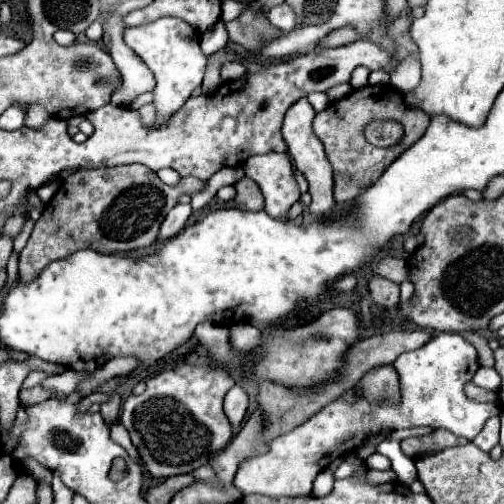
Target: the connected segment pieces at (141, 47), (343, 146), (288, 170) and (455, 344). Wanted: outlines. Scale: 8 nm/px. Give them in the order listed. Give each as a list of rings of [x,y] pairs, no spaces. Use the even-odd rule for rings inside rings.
[[[158,18],[156,22],[150,24],[126,28],[124,40],[146,62],[146,66],[152,70],[156,78],[156,88],[152,92],[156,108],[154,126],[164,128],[170,122],[170,118],[186,104],[192,90],[202,84],[208,58],[202,54],[198,36],[190,28],[190,24],[178,18]]]
[[[372,84],[356,88],[340,100],[332,100],[328,104],[328,108],[324,112],[316,114],[316,118],[314,118],[314,134],[322,140],[326,158],[334,170],[334,200],[338,204],[350,204],[366,188],[370,188],[402,152],[406,152],[414,142],[418,142],[424,136],[424,132],[430,124],[430,116],[424,110],[408,108],[404,104],[402,92],[396,90],[394,86],[388,84],[388,88],[378,94],[372,90],[376,90],[376,88],[372,88]],[[376,118],[398,120],[406,132],[402,142],[396,146],[390,146],[390,148],[376,148],[376,146],[368,144],[362,130],[368,122],[372,122]]]
[[[288,154],[250,156],[244,164],[246,176],[260,186],[266,206],[264,210],[274,218],[286,218],[290,206],[300,200],[300,190],[294,180],[294,168]]]
[[[440,332],[424,346],[400,354],[396,360],[396,370],[402,388],[400,406],[374,406],[362,396],[354,404],[348,404],[342,396],[338,396],[314,418],[308,418],[298,428],[272,440],[268,454],[242,462],[234,478],[238,490],[244,494],[264,494],[272,498],[310,496],[316,476],[328,464],[348,452],[356,452],[366,436],[376,434],[382,428],[432,426],[446,428],[456,436],[474,440],[474,436],[484,428],[486,420],[502,412],[498,404],[480,404],[464,396],[464,384],[472,380],[474,372],[478,370],[478,358],[476,348],[460,334]]]

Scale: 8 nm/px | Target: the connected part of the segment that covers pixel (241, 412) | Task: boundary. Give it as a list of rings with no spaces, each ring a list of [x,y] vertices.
[[[232,386],[224,398],[224,412],[232,426],[242,424],[248,410],[248,394],[240,386]]]

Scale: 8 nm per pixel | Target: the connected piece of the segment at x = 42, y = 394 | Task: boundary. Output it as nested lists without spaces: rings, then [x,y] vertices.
[[[34,386],[34,388],[28,388],[28,390],[22,390],[20,392],[20,402],[22,406],[32,406],[32,404],[40,404],[40,402],[46,402],[48,398],[52,398],[52,392],[46,390],[46,388],[40,388],[40,386]]]

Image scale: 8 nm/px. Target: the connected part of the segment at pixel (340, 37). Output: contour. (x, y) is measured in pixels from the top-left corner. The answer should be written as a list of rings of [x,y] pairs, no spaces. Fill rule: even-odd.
[[[344,26],[344,28],[338,28],[332,34],[328,34],[320,42],[320,46],[344,46],[344,44],[350,44],[354,40],[360,40],[360,36],[350,26]]]

